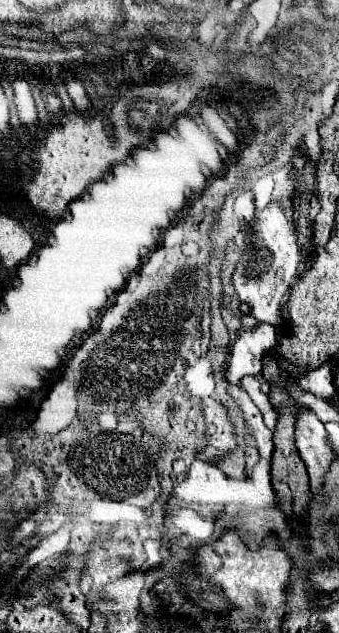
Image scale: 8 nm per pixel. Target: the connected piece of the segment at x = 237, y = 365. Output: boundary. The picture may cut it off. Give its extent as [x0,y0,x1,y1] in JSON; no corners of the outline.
[226,324,278,386]

